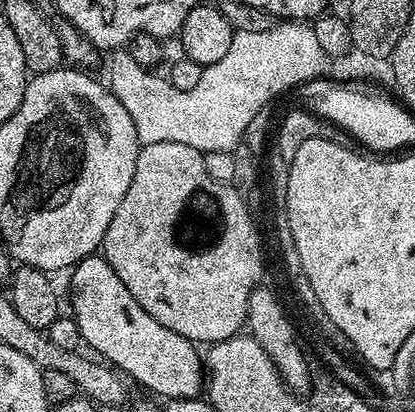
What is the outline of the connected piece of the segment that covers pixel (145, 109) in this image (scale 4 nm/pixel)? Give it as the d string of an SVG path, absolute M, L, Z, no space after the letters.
M280 21L262 33L235 32L222 61L204 68L202 81L185 91L174 89L163 74L151 75L128 49L117 49L107 59L107 86L130 113L141 144L178 141L178 145L190 145L201 153L232 151L243 140L252 118L265 110L275 95L326 74L330 64L304 21Z

